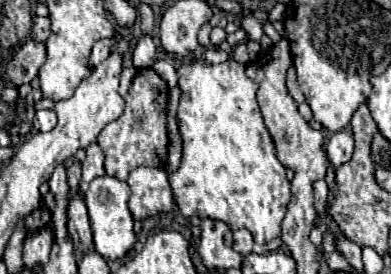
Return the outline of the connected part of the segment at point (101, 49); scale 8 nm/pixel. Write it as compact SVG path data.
M115 35L115 37L109 37L109 39L101 39L101 41L97 41L97 43L93 45L93 51L91 51L89 63L91 63L93 67L97 67L101 61L105 61L105 59L109 57L109 53L111 53L113 45L117 43L117 39L119 39L119 35Z

